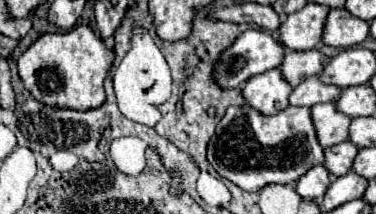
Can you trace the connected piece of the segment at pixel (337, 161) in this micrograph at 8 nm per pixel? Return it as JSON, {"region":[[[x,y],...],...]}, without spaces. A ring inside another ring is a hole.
{"region":[[[343,141],[339,145],[325,149],[325,163],[323,165],[333,177],[341,177],[351,171],[355,155],[357,155],[357,147],[351,141]]]}

